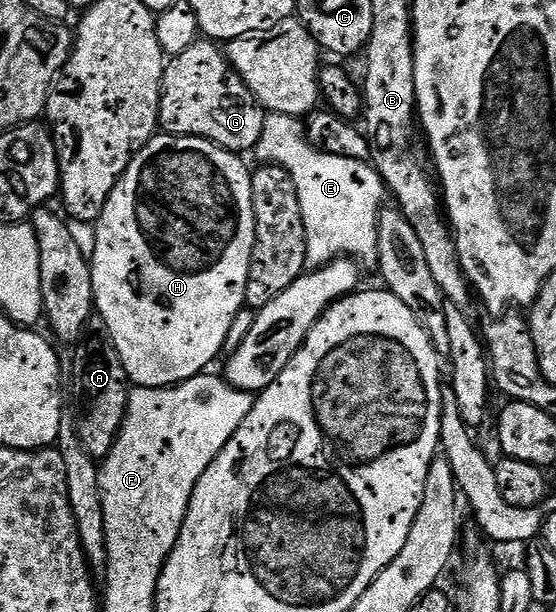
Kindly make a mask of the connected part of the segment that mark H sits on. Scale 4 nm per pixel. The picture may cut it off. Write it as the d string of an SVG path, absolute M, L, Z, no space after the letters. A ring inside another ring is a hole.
M155 135L123 171L122 178L110 192L104 211L98 216L95 253L90 261L94 307L97 316L106 324L112 343L120 355L120 363L124 363L127 378L139 389L167 389L170 385L179 385L182 381L205 374L209 370L206 368L217 359L218 352L221 354L225 350L232 319L236 319L236 315L246 305L250 260L256 243L256 219L252 207L252 169L242 160L239 154L213 145L203 137Z

